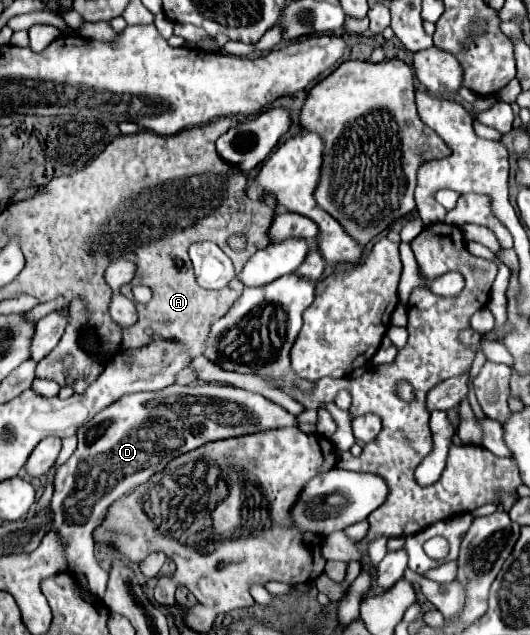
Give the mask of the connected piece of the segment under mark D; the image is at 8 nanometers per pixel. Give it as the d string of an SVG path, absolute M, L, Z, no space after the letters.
M174 384L158 392L124 394L102 408L78 428L78 448L56 472L54 480L50 510L54 514L54 532L66 544L64 556L68 570L72 574L84 574L90 592L102 598L108 572L100 568L94 558L92 530L102 522L110 502L118 500L126 490L150 480L152 474L162 470L178 454L190 452L206 442L290 426L298 426L296 416L262 394L218 384Z

